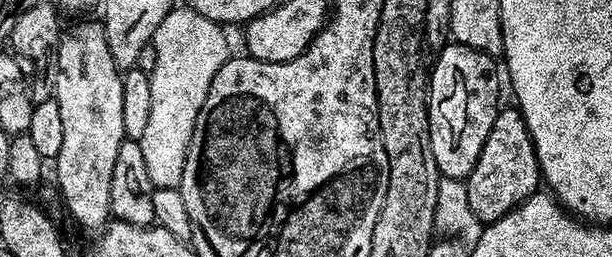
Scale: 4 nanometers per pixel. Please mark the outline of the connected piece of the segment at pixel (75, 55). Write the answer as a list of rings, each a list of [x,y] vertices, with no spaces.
[[[77,22],[74,26],[67,25],[61,34],[61,42],[58,44],[58,58],[55,65],[55,75],[57,74],[57,94],[55,101],[59,104],[59,116],[63,119],[63,148],[59,148],[55,159],[57,165],[57,186],[61,189],[61,198],[65,201],[65,206],[69,209],[69,214],[85,230],[97,232],[110,221],[111,215],[111,172],[115,168],[115,156],[119,156],[121,143],[126,141],[125,129],[123,128],[123,77],[122,71],[118,70],[115,60],[111,56],[111,48],[107,48],[107,36],[105,35],[104,25],[97,22]]]

